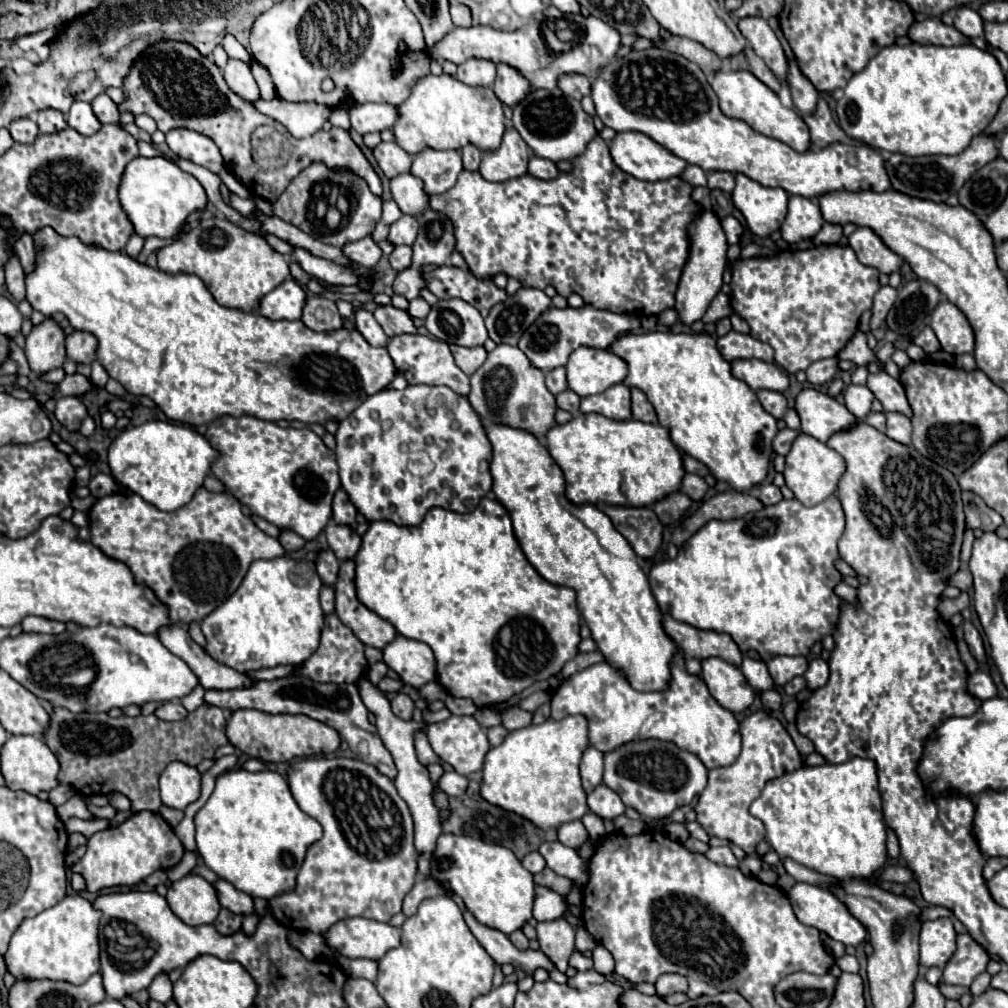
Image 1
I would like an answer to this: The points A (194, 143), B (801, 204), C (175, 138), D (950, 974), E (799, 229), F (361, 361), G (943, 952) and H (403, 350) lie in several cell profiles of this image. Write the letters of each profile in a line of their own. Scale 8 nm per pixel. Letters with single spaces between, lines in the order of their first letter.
A C
B E
D
F
G
H

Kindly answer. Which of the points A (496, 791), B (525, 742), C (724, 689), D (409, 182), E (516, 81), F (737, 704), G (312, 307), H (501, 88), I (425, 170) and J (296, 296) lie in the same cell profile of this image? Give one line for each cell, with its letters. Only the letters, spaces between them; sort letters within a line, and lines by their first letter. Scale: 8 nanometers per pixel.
A B
C F
D
E H
G
I
J

